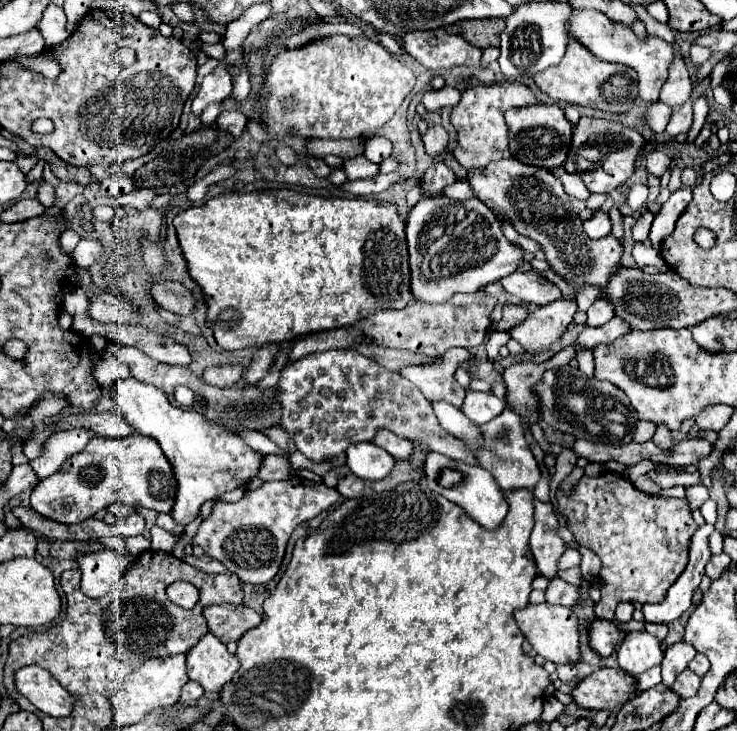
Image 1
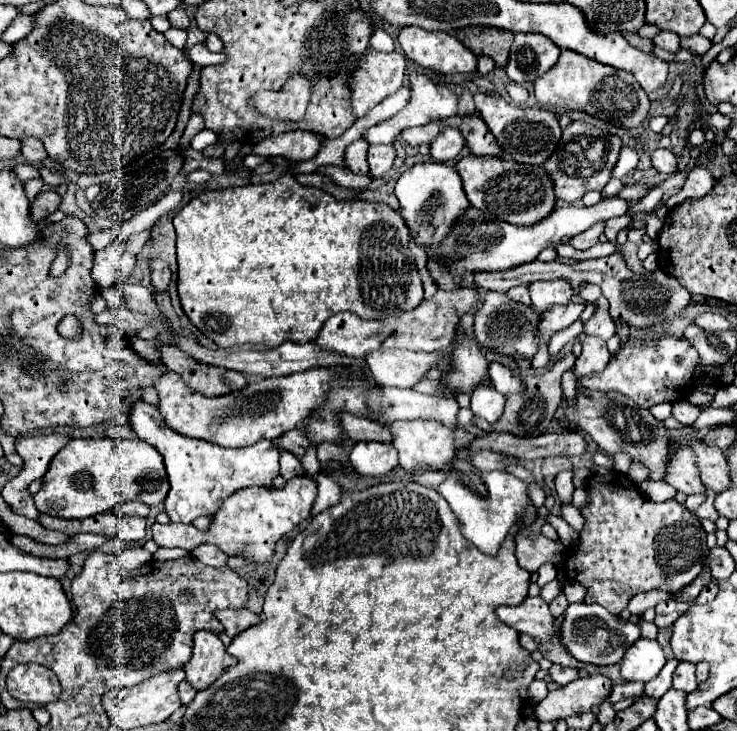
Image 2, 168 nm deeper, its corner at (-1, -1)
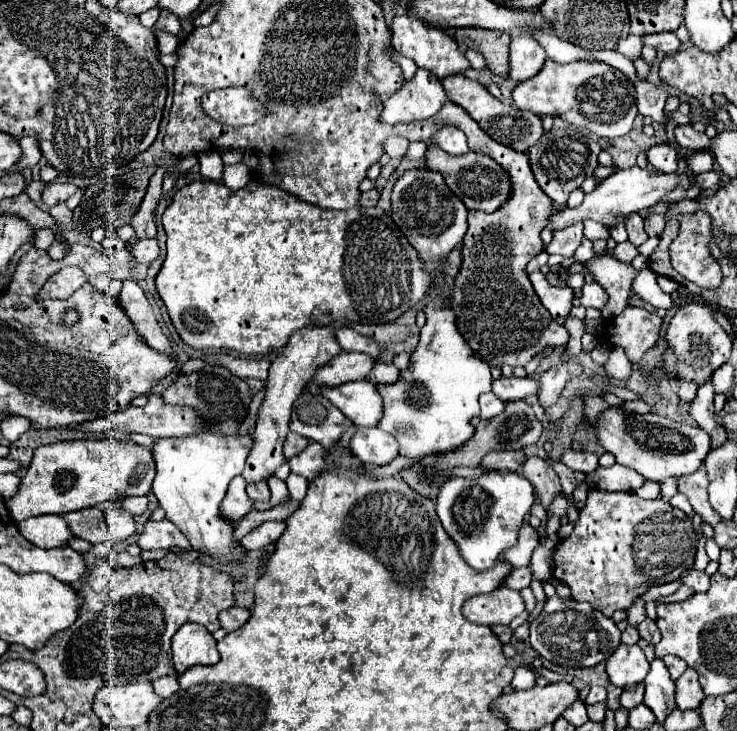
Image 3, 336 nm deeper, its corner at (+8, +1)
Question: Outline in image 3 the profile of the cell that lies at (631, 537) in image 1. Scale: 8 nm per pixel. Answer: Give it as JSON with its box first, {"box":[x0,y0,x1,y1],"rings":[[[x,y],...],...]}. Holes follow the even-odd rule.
{"box":[555,488,697,616],"rings":[[[591,488],[579,520],[569,538],[561,540],[555,550],[555,578],[569,584],[571,598],[577,602],[589,602],[597,612],[611,616],[615,610],[629,610],[637,598],[641,598],[651,586],[667,584],[681,578],[695,562],[697,534],[687,514],[673,508],[669,502],[643,500],[635,492],[601,492]],[[657,514],[657,522],[643,522]]]}

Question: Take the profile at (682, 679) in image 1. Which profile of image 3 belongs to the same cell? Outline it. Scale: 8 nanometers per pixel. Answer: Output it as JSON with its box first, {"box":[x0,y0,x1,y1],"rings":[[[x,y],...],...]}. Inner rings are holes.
{"box":[663,656,687,680],"rings":[[[665,656],[663,662],[665,662],[667,670],[671,672],[671,680],[677,680],[685,672],[685,668],[687,668],[685,660],[681,660],[679,656]]]}

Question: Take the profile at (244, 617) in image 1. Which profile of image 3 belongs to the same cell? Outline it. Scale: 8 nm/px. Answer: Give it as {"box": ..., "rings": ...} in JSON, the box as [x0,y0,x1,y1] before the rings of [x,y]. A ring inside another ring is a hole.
{"box":[219,606,249,632],"rings":[[[231,606],[229,610],[223,610],[219,614],[221,628],[225,628],[227,632],[233,632],[233,630],[241,628],[247,620],[249,620],[249,610],[247,608],[239,608],[239,606]]]}

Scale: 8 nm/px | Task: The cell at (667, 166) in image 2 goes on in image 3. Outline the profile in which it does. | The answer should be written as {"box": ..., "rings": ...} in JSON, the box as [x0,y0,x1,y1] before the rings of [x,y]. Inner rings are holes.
{"box":[647,142,679,172],"rings":[[[665,142],[665,144],[655,144],[647,150],[647,158],[649,164],[653,168],[657,168],[659,172],[673,172],[677,170],[677,162],[679,162],[679,152],[673,144]]]}

